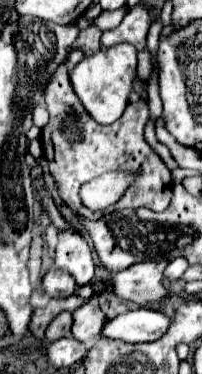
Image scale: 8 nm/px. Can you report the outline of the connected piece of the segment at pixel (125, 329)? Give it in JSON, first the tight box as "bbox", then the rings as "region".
{"bbox":[101,307,169,343],"region":[[[143,307],[117,315],[101,329],[101,337],[127,343],[143,343],[159,339],[169,327],[169,317],[163,311],[147,311]]]}

